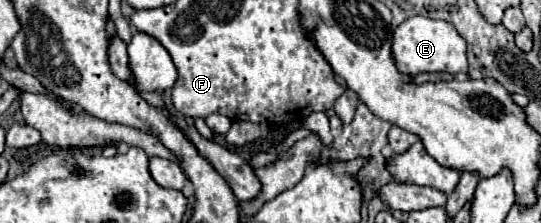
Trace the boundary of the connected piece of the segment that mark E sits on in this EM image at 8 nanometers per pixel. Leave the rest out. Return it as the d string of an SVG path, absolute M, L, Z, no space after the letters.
M410 17L406 23L396 27L392 37L392 55L396 59L398 71L406 75L418 75L424 71L448 71L452 75L468 69L466 63L466 41L458 35L456 27L448 21L438 21L430 17Z

